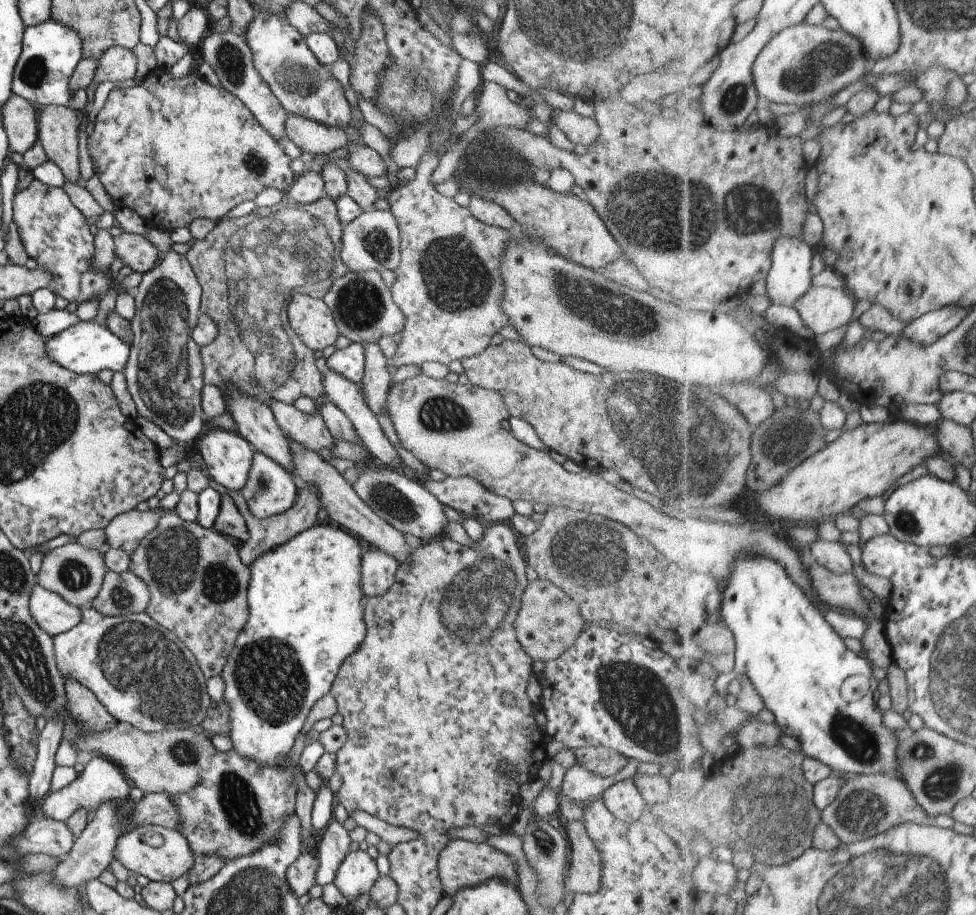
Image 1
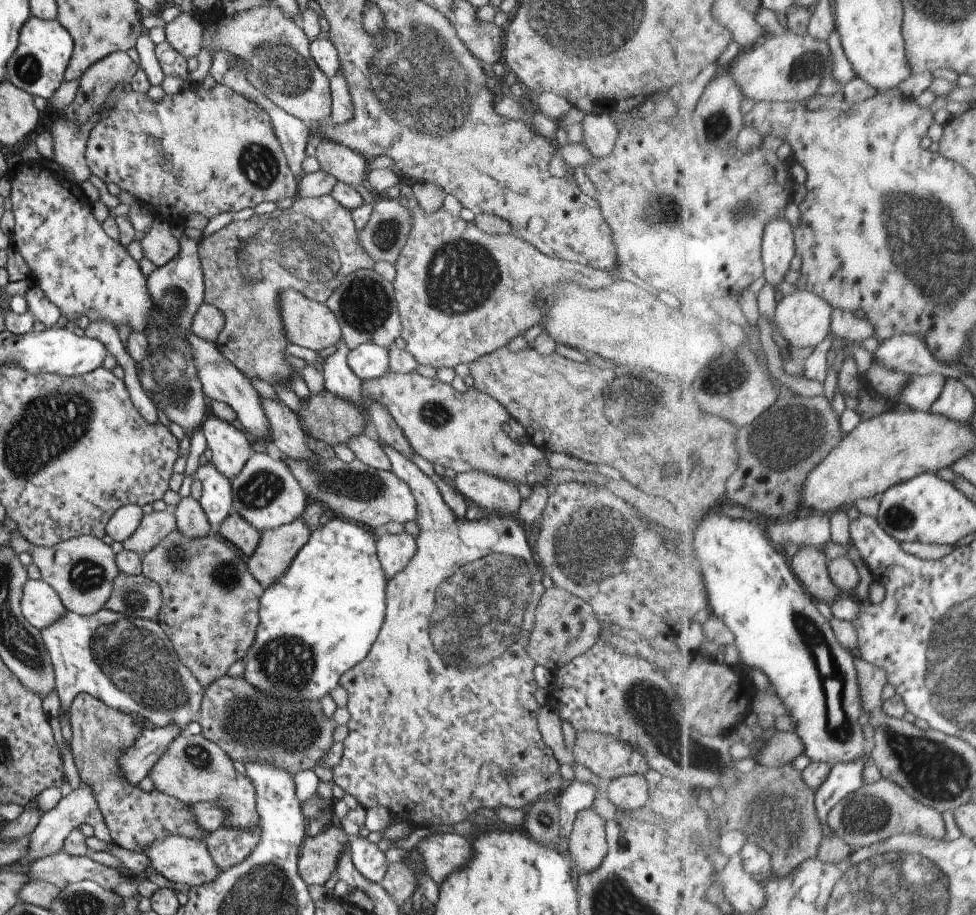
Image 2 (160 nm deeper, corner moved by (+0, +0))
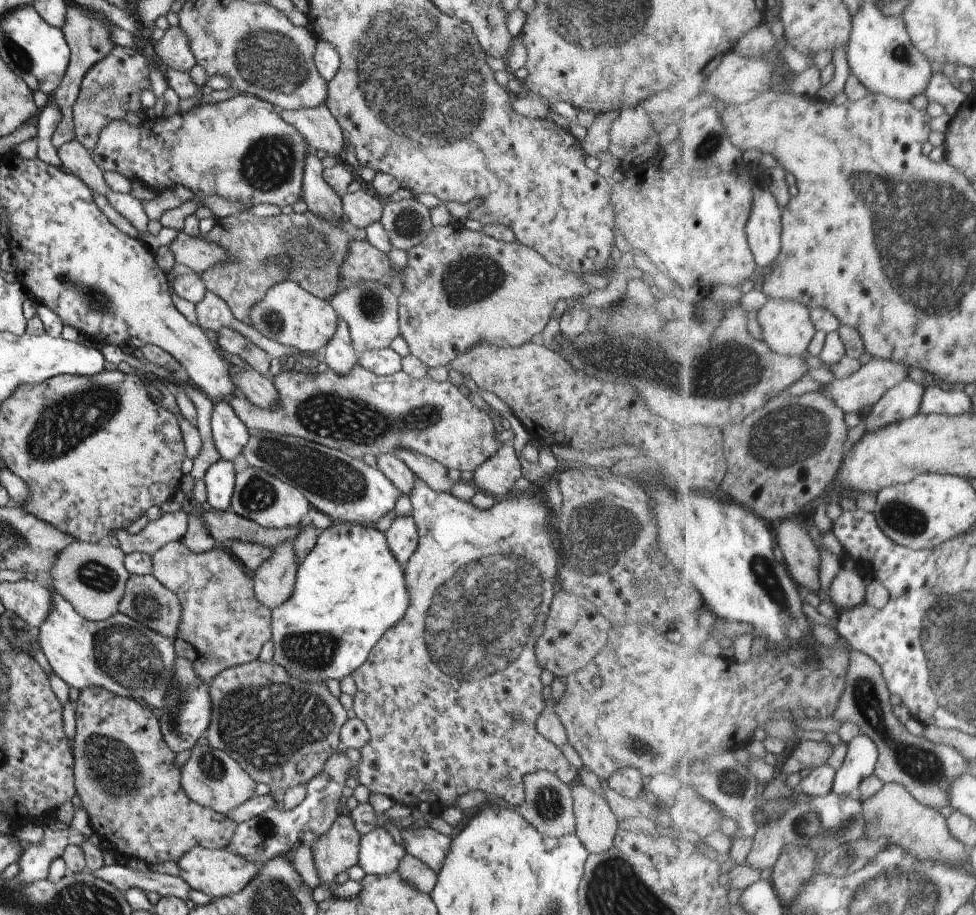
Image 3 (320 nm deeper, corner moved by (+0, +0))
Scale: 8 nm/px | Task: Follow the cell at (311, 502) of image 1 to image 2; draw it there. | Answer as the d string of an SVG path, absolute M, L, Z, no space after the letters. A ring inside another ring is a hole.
M302 516L289 524L261 532L257 548L247 558L246 570L262 589L274 585L285 574L294 554L309 535L310 530Z

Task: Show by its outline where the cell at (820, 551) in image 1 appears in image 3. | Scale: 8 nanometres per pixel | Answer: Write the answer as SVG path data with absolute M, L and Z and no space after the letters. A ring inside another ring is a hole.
M846 563L831 585L830 592L826 597L832 600L839 610L851 610L866 604L865 592L867 592L865 580L852 566Z

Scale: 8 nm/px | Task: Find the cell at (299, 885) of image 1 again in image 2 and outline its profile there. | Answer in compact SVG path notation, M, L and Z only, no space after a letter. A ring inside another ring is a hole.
M336 821L327 824L319 834L306 837L296 862L297 872L303 882L307 886L325 884L333 876L338 858L350 840Z

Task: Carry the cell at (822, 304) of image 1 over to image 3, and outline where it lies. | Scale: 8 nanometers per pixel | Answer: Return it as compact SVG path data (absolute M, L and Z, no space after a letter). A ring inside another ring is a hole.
M768 299L757 311L762 338L775 353L792 357L803 357L818 331L813 324L811 308L800 302L787 299Z

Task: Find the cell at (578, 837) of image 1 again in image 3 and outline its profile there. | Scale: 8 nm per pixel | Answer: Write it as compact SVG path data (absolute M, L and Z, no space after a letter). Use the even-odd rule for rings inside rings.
M583 783L572 786L574 834L588 854L609 850L618 828L604 793L603 789L594 791Z

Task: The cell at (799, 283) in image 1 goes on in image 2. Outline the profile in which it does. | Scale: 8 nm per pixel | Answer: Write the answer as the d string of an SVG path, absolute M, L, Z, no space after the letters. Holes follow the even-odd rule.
M779 218L765 226L762 257L765 264L765 278L774 290L784 281L791 268L791 260L797 256L796 230L789 220Z

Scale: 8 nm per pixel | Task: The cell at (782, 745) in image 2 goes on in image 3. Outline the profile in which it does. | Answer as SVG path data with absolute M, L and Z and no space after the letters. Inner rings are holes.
M801 740L798 743L791 756L781 765L781 772L786 774L795 774L803 770L813 772L817 767L827 765L827 760L835 752L833 745L828 741Z

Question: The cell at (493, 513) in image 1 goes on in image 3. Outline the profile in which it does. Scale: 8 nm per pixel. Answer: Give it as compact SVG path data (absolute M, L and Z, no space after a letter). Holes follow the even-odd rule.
M509 438L500 442L497 450L474 471L471 485L493 496L503 496L515 487L521 465Z

